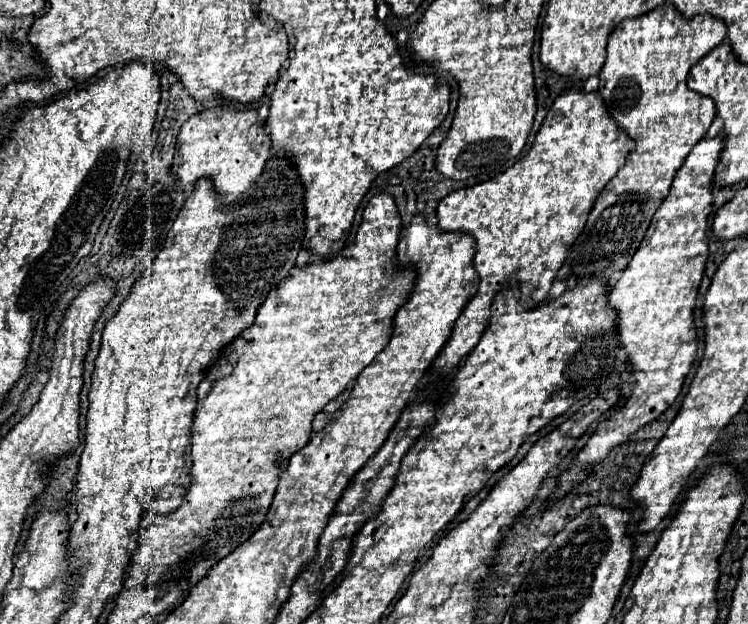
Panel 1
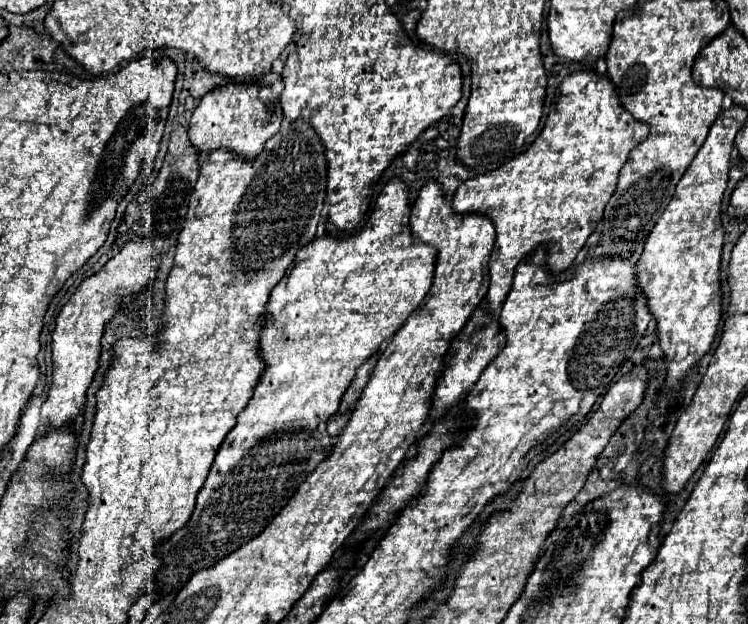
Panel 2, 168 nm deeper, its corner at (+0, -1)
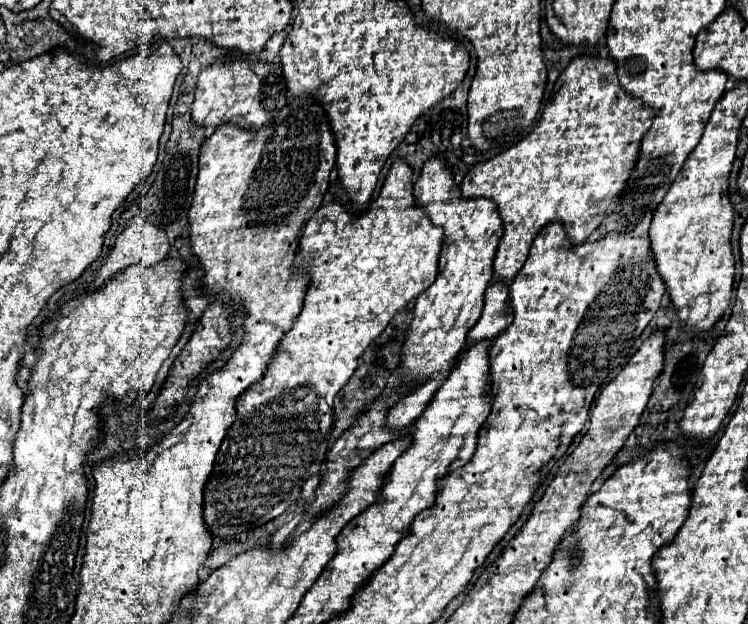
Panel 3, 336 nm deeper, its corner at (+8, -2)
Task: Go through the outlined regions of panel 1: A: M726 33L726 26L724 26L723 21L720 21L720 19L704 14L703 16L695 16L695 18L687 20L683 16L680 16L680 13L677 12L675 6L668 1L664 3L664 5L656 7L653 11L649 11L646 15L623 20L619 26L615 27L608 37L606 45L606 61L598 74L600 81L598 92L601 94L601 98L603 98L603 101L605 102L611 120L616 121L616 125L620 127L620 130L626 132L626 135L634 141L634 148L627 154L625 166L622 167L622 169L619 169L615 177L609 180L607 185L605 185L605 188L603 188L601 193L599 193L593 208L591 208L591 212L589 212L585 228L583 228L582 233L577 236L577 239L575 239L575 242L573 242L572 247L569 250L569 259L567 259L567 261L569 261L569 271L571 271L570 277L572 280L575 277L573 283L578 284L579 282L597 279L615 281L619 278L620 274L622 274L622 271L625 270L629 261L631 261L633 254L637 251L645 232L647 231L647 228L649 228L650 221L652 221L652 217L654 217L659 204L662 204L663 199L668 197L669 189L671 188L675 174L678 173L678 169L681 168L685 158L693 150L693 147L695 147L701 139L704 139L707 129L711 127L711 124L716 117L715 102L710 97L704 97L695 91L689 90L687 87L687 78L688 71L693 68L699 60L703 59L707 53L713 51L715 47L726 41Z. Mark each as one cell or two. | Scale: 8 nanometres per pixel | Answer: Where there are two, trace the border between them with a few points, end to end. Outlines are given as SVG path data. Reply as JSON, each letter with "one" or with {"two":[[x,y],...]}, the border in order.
{"A":"one"}

